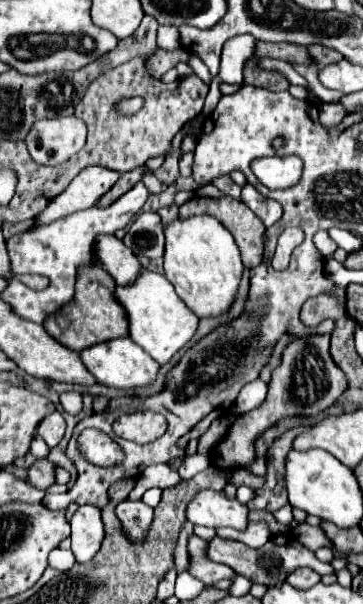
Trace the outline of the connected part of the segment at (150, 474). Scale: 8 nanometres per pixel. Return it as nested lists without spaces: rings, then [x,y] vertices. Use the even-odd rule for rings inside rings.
[[[155,464],[143,470],[143,474],[139,476],[135,488],[129,492],[129,500],[141,500],[141,496],[149,490],[149,488],[171,488],[177,486],[181,482],[181,478],[177,474],[167,472],[167,464]]]

